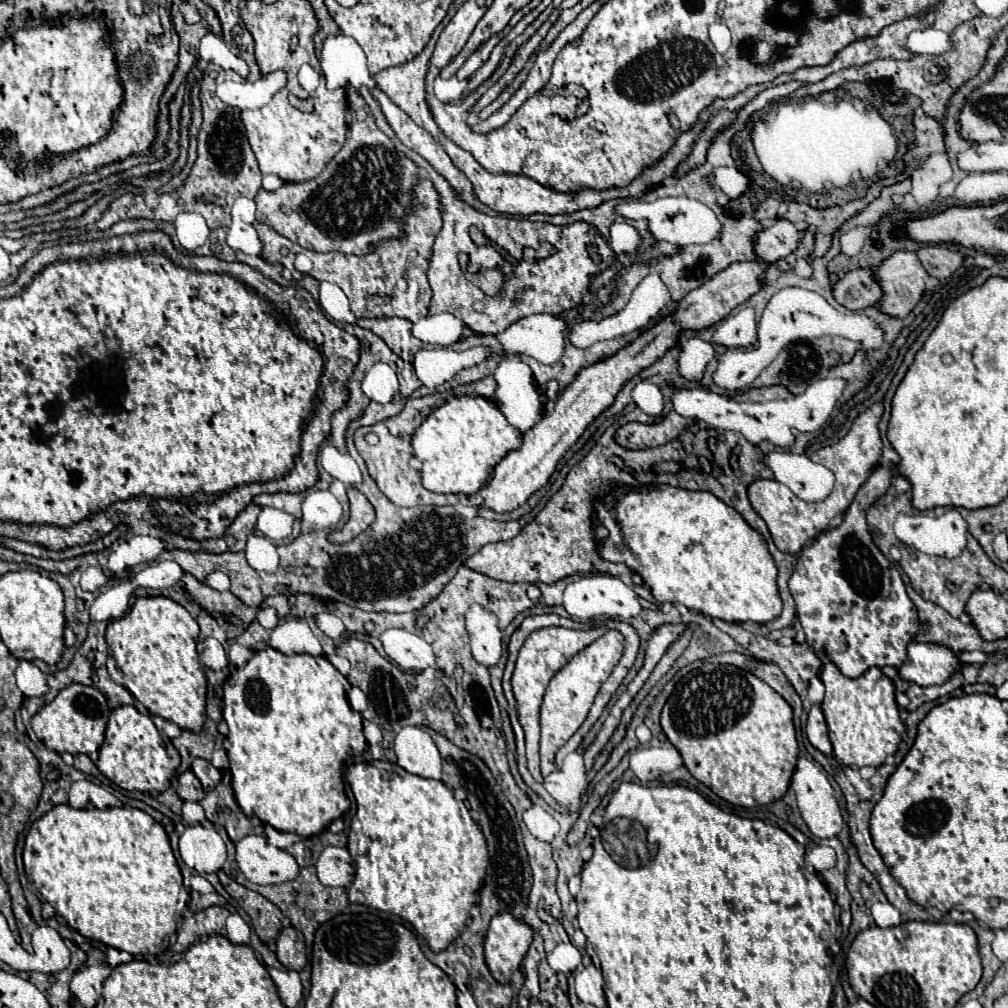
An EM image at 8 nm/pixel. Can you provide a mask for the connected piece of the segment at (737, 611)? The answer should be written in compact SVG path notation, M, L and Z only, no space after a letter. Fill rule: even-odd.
M671 485L653 487L649 491L629 489L615 501L613 517L623 533L625 547L631 553L621 555L621 559L607 561L625 563L639 573L659 603L681 603L703 615L719 617L729 623L767 623L779 617L781 597L777 591L777 569L767 551L765 539L749 527L733 507L725 505L713 493L689 491ZM639 543L643 543L643 551L635 551Z

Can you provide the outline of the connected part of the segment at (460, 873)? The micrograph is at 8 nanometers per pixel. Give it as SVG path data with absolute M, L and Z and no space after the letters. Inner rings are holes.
M389 761L355 763L355 765L351 765L347 769L347 775L345 777L347 777L347 781L351 785L351 791L355 795L355 801L357 801L357 813L355 813L353 821L351 821L351 827L349 827L349 843L347 843L347 849L349 849L349 853L351 853L353 861L355 861L355 879L353 879L351 887L349 887L349 891L347 891L349 893L349 901L351 903L361 903L361 905L367 905L367 907L373 907L373 909L379 909L379 911L385 911L385 913L393 913L393 915L403 917L425 939L425 943L429 945L431 951L435 951L435 953L437 951L443 951L465 929L469 911L471 911L471 907L477 901L477 891L479 891L479 887L483 883L483 877L485 877L485 869L487 869L487 863L489 863L489 855L487 855L487 843L485 843L485 837L483 837L481 829L479 829L477 823L472 819L464 802L457 801L453 791L447 789L443 781L423 779L419 775L411 775L405 769L401 769L397 763L389 763Z

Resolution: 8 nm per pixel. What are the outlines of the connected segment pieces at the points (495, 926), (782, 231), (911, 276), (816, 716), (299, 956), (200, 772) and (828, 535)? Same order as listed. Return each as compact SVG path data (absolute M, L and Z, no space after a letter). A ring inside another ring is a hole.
M499 913L491 919L483 949L485 963L497 983L509 983L511 975L519 971L531 939L533 929L523 921L517 921L511 913Z
M777 219L773 227L763 229L757 233L757 237L753 237L753 249L759 261L775 263L777 259L787 257L791 251L795 251L799 239L801 231L797 231L791 221Z
M895 251L873 269L873 277L877 277L883 291L877 303L879 311L889 317L905 319L919 303L925 291L925 277L929 275L913 251Z
M815 703L809 711L809 717L807 717L807 739L809 743L819 749L823 755L831 755L831 741L827 737L827 725L825 725L825 717L823 717L823 711L821 711L821 705Z
M283 927L277 937L277 959L287 967L301 971L307 963L305 955L305 941L303 935L293 927Z
M195 759L191 765L191 771L195 773L195 777L201 781L205 791L211 791L219 781L221 781L221 771L215 769L209 761L205 759Z
M879 467L843 515L839 527L819 533L797 555L797 569L789 579L789 591L797 605L797 617L807 645L833 661L845 677L859 677L867 667L901 667L907 659L907 645L919 629L917 609L905 593L897 567L879 551L867 529L865 511L887 489L893 469Z

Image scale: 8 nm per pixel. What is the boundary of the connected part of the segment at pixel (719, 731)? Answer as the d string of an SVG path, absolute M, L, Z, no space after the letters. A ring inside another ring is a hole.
M705 663L689 671L681 677L681 681L677 681L661 711L661 729L681 753L689 773L732 805L744 808L767 805L781 799L789 789L799 755L793 711L779 693L775 693L765 681L749 671L737 669L733 665L713 663Z

